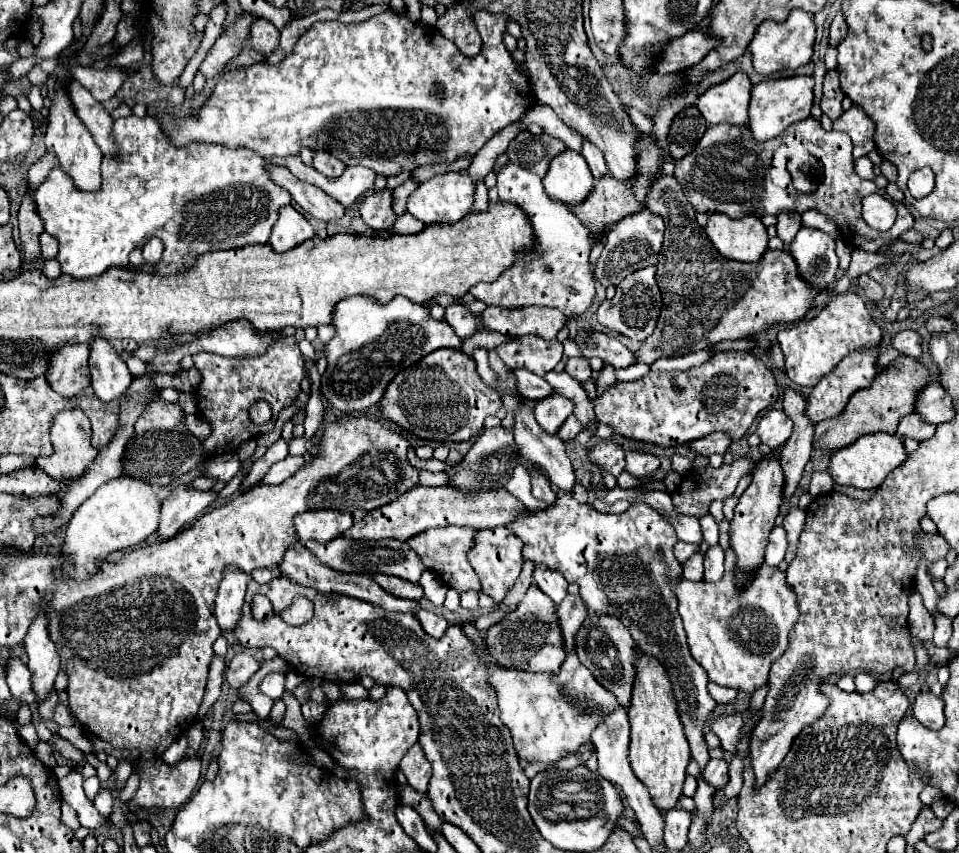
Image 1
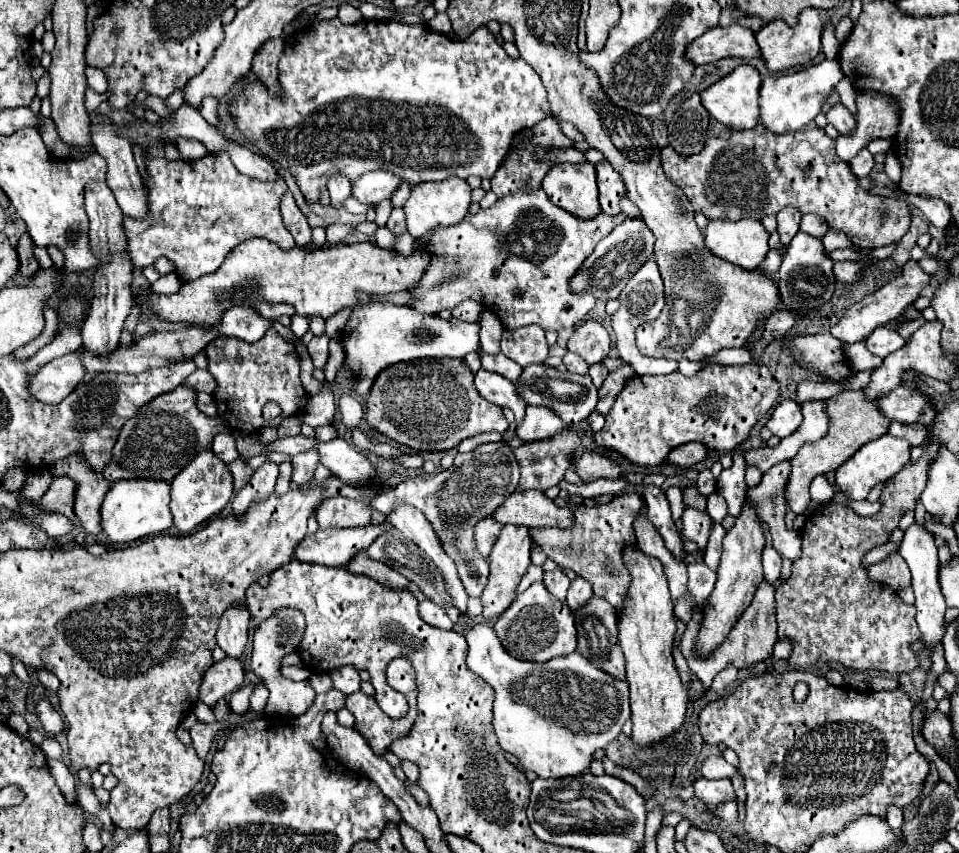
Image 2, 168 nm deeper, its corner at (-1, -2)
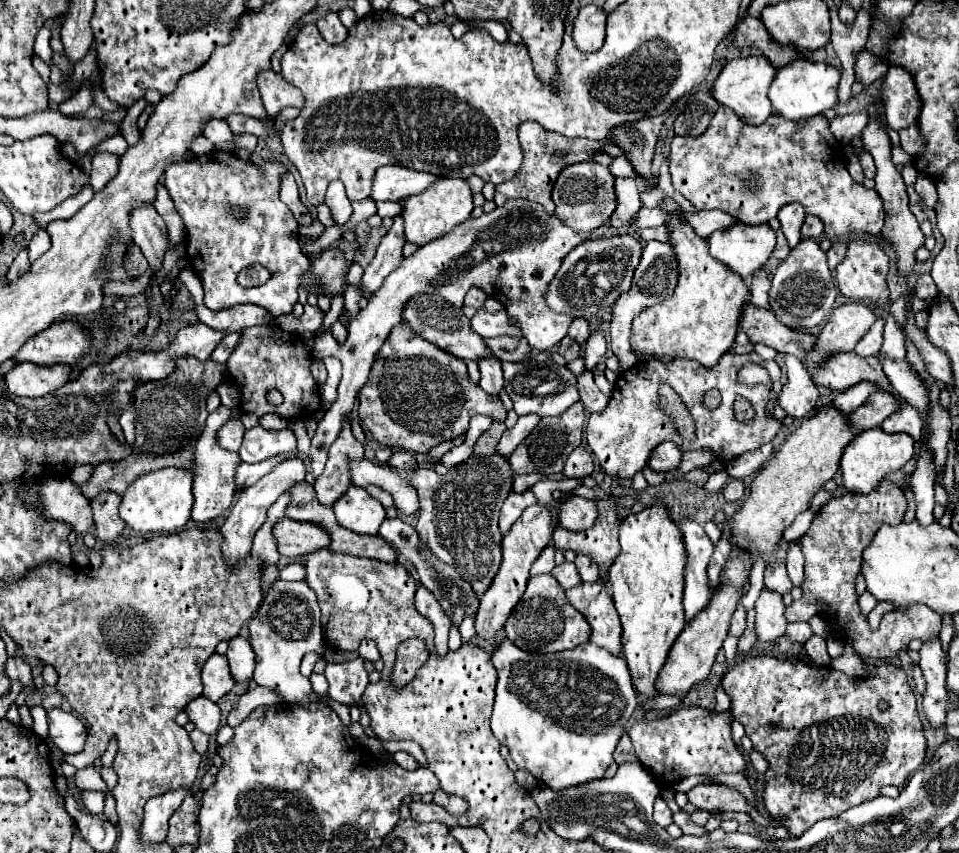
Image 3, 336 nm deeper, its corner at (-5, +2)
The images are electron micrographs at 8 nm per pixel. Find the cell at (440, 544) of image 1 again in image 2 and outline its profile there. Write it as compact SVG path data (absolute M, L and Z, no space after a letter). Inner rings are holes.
M486 517L486 519L482 519L482 521L476 525L478 551L480 551L484 557L490 555L492 545L498 541L500 529L502 529L502 525L498 525L498 521L494 521L492 517Z

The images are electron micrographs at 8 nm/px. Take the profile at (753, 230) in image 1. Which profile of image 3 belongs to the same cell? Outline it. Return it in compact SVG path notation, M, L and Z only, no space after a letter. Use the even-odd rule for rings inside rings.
M736 223L728 229L714 231L708 237L710 253L722 261L728 269L748 279L758 267L762 267L776 245L776 235L768 223L746 225Z

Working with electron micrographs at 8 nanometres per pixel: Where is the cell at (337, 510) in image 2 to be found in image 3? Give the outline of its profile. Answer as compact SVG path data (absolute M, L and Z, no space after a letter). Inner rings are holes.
M354 485L348 487L348 491L332 505L336 513L336 521L354 533L374 535L378 533L380 523L386 519L386 511L366 493L366 489L358 489Z

